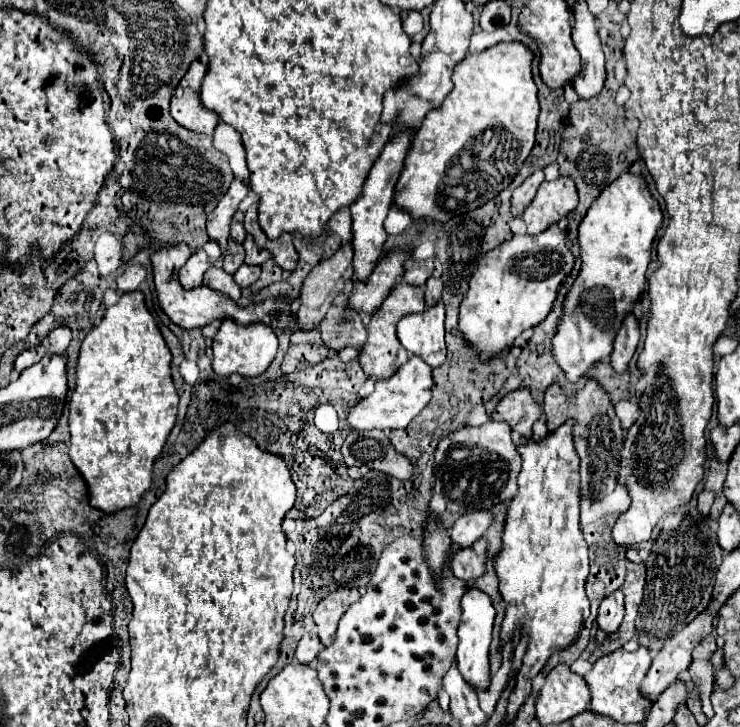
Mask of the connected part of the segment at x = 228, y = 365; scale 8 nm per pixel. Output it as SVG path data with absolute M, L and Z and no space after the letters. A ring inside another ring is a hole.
M226 318L214 336L212 368L220 376L230 376L234 372L238 372L242 376L258 376L270 366L270 362L276 356L276 350L278 350L278 338L270 324L238 326L238 324L234 324L234 320Z

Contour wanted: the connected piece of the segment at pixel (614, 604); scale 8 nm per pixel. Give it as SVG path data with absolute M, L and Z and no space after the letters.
M616 590L602 600L596 622L598 622L600 630L610 636L612 632L616 632L616 628L620 628L622 618L624 618L624 594L620 590Z

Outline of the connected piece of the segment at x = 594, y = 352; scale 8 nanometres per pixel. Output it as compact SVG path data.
M624 172L624 176L618 176L604 192L600 192L598 200L592 202L578 228L582 268L564 300L564 316L552 340L552 354L570 382L576 382L594 362L600 362L610 354L616 372L628 368L640 340L640 326L630 310L644 292L646 268L660 226L660 204L650 194L648 184L640 174Z

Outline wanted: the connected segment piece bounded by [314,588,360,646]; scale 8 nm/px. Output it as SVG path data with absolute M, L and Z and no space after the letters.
M342 588L328 594L328 598L320 600L320 604L314 610L314 622L318 626L318 636L324 646L332 644L338 620L346 612L348 604L356 602L358 598L360 598L360 592L356 588Z

